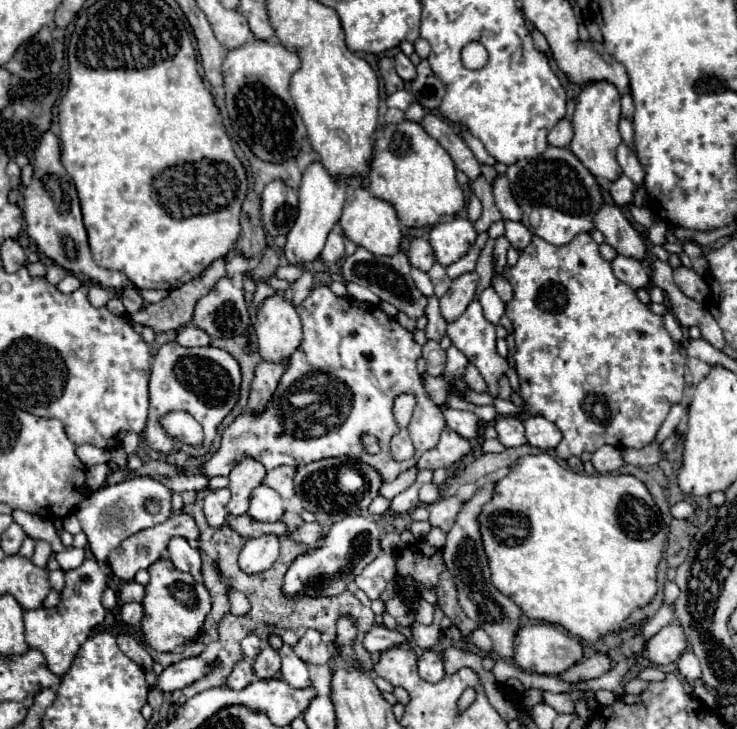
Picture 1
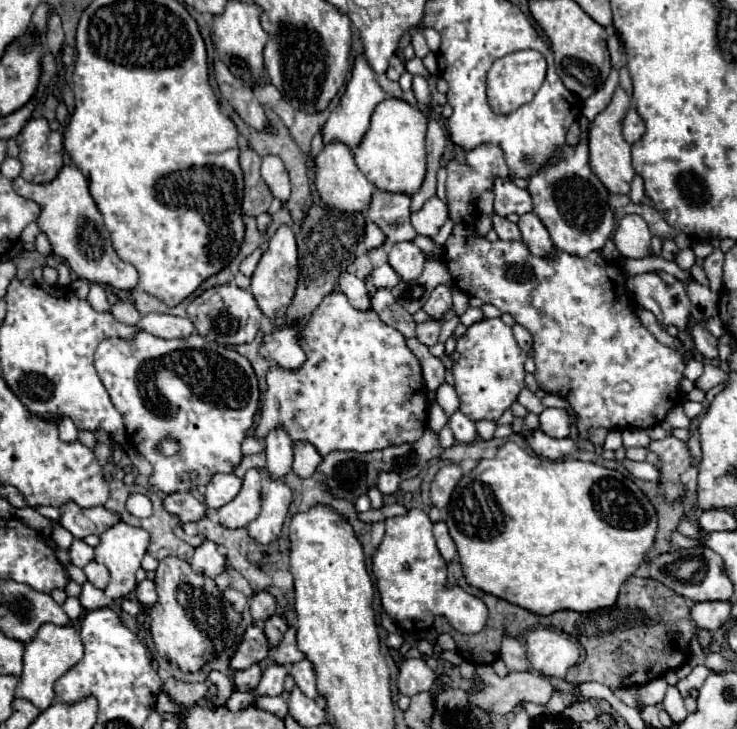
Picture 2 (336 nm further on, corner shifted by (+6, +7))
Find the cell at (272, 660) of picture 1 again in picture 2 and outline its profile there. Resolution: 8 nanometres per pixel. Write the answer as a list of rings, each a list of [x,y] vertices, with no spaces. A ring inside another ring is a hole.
[[[276,613],[274,617],[268,617],[268,619],[266,619],[266,623],[264,623],[264,633],[266,633],[268,641],[270,641],[270,647],[276,647],[276,645],[278,645],[278,641],[284,637],[286,629],[288,629],[288,625],[286,625],[286,621],[284,621],[282,615]]]

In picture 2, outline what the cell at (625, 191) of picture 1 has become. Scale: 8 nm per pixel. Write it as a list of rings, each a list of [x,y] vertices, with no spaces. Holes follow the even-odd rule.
[[[636,175],[632,179],[632,189],[630,189],[630,195],[628,195],[634,203],[640,203],[644,199],[644,181],[640,175]]]

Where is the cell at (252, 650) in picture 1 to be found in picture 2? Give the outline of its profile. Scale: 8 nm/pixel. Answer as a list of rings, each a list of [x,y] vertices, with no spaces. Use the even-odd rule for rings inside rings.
[[[266,589],[264,591],[256,591],[252,601],[250,601],[250,613],[252,613],[256,623],[262,623],[270,615],[274,615],[276,607],[278,607],[278,603],[276,603],[274,595],[270,595]]]

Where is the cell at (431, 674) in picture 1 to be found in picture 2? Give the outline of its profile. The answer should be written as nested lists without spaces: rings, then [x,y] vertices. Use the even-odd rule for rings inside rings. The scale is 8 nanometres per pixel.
[[[406,659],[400,665],[398,689],[400,693],[412,697],[420,691],[430,691],[436,681],[436,673],[426,665],[424,659]]]

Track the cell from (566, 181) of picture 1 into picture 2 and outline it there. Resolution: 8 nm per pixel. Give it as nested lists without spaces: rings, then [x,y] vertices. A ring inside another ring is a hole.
[[[582,133],[580,143],[576,147],[562,147],[562,157],[556,165],[546,165],[538,175],[534,175],[528,181],[528,193],[532,195],[532,201],[534,201],[534,213],[548,227],[556,249],[560,249],[564,253],[570,253],[570,255],[586,257],[592,251],[600,251],[604,247],[604,243],[610,239],[610,233],[614,229],[614,213],[608,205],[608,195],[610,193],[602,185],[602,181],[594,175],[594,171],[590,169],[588,135],[586,133]]]

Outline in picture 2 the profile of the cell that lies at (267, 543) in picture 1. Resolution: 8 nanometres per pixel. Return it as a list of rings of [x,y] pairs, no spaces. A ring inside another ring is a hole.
[[[270,473],[262,475],[262,511],[248,525],[250,537],[260,543],[270,543],[278,537],[288,505],[292,501],[292,489],[282,479],[272,479]]]

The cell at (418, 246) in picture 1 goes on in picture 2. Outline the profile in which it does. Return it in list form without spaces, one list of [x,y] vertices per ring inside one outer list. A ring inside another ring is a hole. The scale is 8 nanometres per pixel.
[[[394,243],[388,253],[388,263],[402,281],[412,281],[424,269],[424,253],[412,243]]]

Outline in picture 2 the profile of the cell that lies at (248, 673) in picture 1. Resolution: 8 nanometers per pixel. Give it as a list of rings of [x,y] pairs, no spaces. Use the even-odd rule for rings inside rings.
[[[252,665],[250,669],[236,671],[236,675],[234,675],[234,685],[236,685],[238,691],[252,691],[252,689],[258,687],[260,677],[262,677],[260,667],[258,667],[258,665]]]

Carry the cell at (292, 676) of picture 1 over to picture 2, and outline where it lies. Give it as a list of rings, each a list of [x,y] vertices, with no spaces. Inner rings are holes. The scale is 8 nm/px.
[[[302,659],[294,665],[290,665],[290,675],[294,677],[296,685],[302,689],[302,693],[310,699],[318,699],[320,693],[316,689],[316,673],[314,673],[314,665],[308,659]]]

